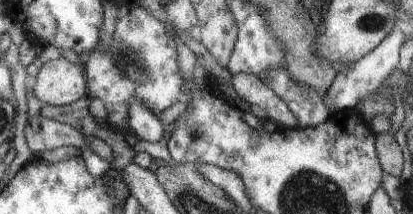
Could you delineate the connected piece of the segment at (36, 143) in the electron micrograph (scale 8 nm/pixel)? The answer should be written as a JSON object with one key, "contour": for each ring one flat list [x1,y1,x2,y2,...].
{"contour":[[37,116,31,118,25,128,27,146,31,152,45,152,62,146,75,146,77,148,90,148,101,159,107,161,113,169,113,150,103,140,95,136,85,136,67,124]]}

